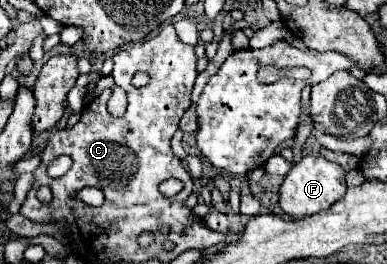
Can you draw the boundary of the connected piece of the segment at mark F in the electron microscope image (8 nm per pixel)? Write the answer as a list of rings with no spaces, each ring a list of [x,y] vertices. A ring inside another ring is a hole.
[[[308,152],[290,168],[280,184],[280,206],[296,220],[330,208],[334,200],[342,198],[342,192],[346,192],[346,170],[332,160],[326,160],[320,152]]]

